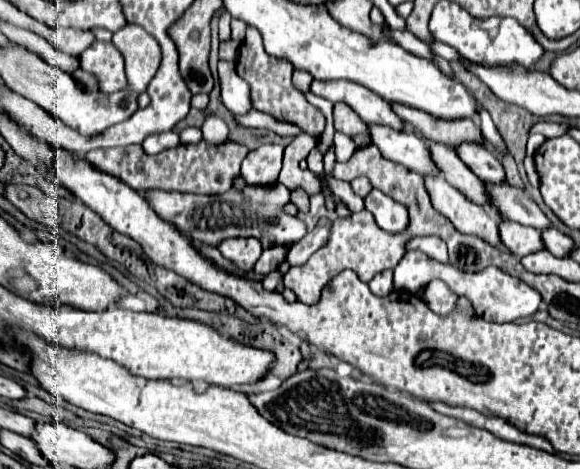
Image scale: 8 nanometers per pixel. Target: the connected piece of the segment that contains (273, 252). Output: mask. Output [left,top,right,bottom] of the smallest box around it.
[253,246,287,274]

